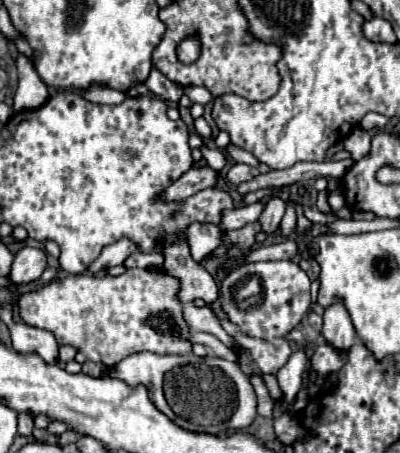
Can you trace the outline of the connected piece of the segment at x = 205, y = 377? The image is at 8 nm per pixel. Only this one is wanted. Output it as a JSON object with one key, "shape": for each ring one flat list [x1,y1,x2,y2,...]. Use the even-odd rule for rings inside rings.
{"shape":[[134,353,114,365,110,375,126,381,128,385,146,385,150,399,162,413,166,413,176,425,198,433,220,435,226,433,226,429,246,429,250,415,256,415,258,407,254,387,240,371,238,363,212,355]]}

